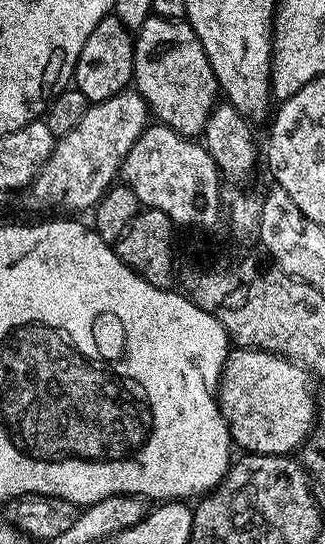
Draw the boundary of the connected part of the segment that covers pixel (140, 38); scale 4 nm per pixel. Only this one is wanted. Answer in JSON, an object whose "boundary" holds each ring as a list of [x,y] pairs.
{"boundary":[[[152,17],[137,28],[134,41],[133,87],[147,102],[150,114],[154,118],[156,115],[162,126],[171,127],[178,135],[202,136],[207,128],[207,118],[217,106],[221,92],[205,49],[191,24]]]}

